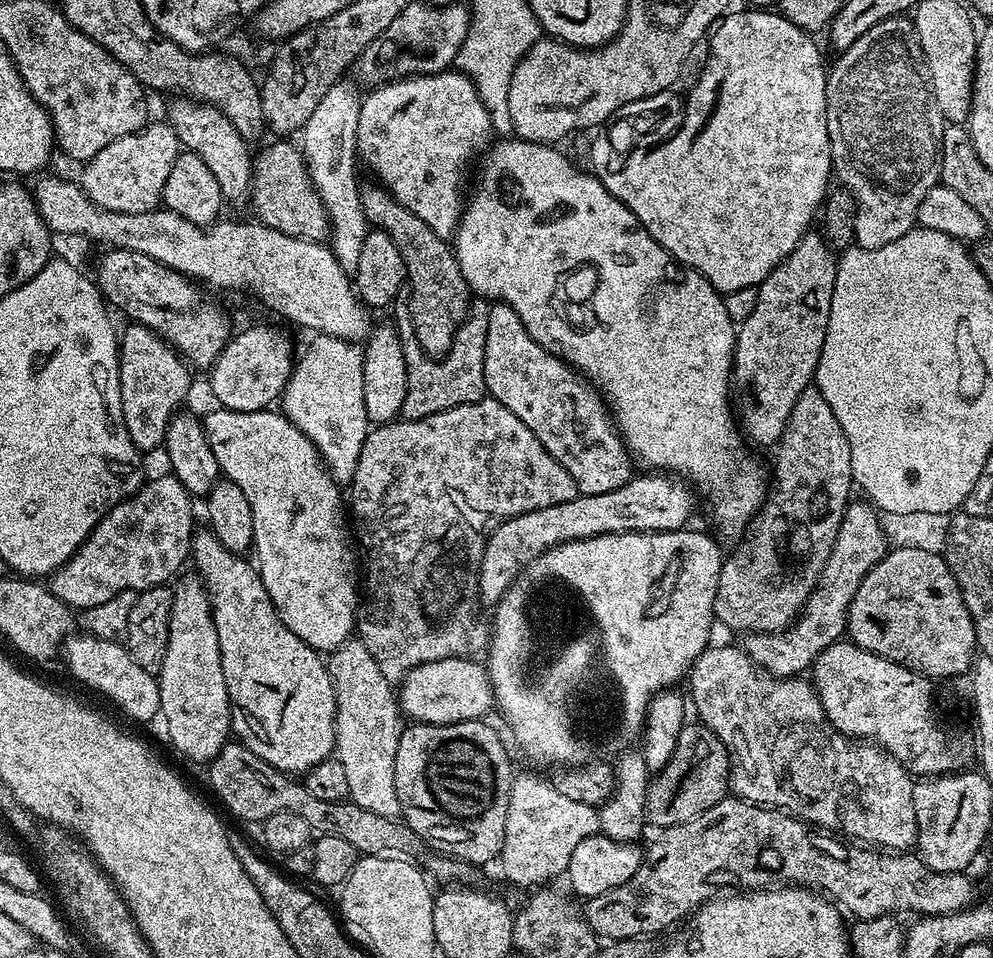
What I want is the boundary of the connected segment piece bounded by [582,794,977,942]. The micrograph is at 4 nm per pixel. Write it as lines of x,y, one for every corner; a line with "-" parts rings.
735,794
725,796
723,800
719,800
717,804
710,806
710,810
706,810
686,822
675,824
672,828
663,829
659,835
660,837
658,837
649,848
646,848
644,861
638,866
638,870
634,870
634,874
630,874
630,878
626,878
626,882
622,882
622,886
614,886
614,890
610,890
606,894
590,896
583,901
582,911
584,920
594,929
597,937
603,938
608,942
614,940
652,938
655,932
666,931
671,924
678,923
683,916
685,916
685,918
691,917
701,904
705,904
705,902
710,899
710,893
713,891
713,889
711,890
712,884
728,884
731,880
736,883
736,886
744,890
776,886
781,882
787,882
792,886
810,888
827,896
829,900
839,905
845,913
853,912
853,917
855,917
856,920
873,920
879,916
901,914
900,912
904,911
920,912
916,914
923,914
924,916
945,916
950,912
961,912
963,908
969,907
969,905
977,899
976,892
972,889
972,880
968,877
968,874
964,872
934,872
932,869
925,866
924,861
920,859
919,855
913,854
911,851
881,850
876,846
861,846
859,843
849,842
847,839
841,838
839,835
833,834
825,829
817,828
809,824
807,820
801,820
799,816
794,816
790,812
785,812
779,808
765,808
762,804
751,804
749,800
742,800

